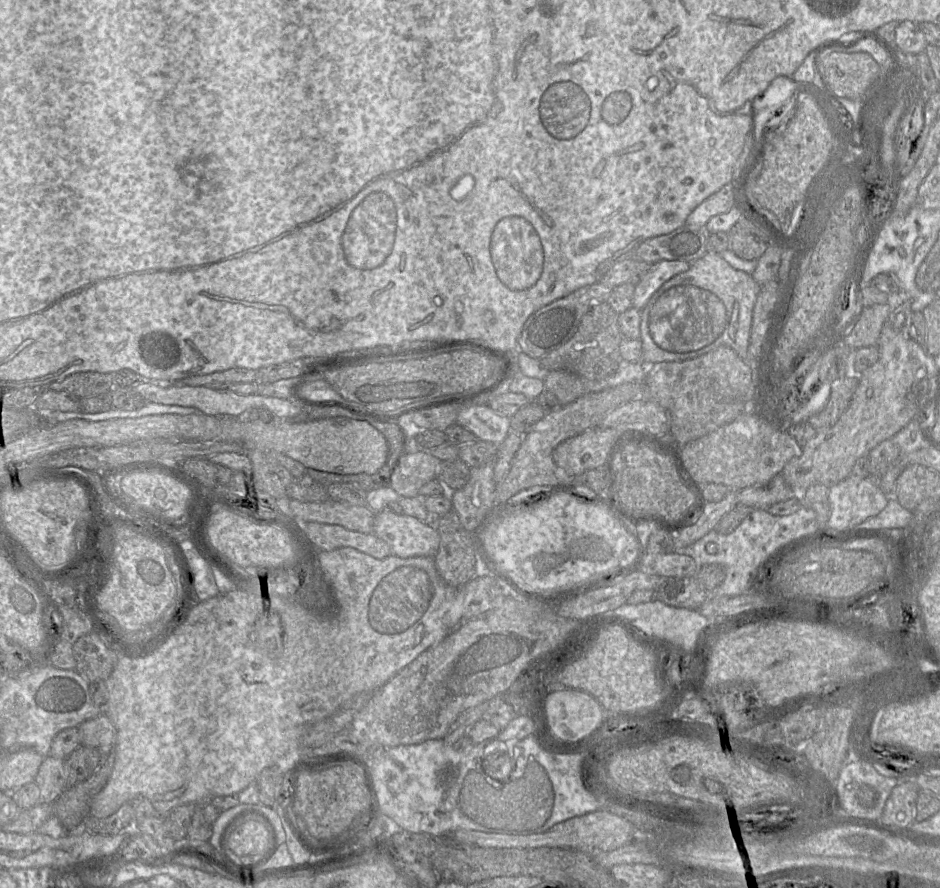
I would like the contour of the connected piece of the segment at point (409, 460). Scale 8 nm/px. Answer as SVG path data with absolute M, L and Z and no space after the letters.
M423 451L404 452L393 469L389 485L400 496L416 497L426 482L437 478L441 463Z

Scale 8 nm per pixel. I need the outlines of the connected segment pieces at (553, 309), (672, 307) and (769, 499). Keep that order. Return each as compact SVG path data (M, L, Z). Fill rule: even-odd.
M601 282L584 286L534 312L525 322L518 340L518 351L540 360L566 343L577 331L583 315L594 305L607 302L614 287Z
M707 252L690 268L664 283L641 310L640 340L642 363L646 366L664 361L680 361L705 354L720 345L731 347L742 359L748 353L753 308L760 291L751 274L733 268L720 253Z
M781 472L768 482L755 484L737 491L737 504L748 505L756 509L767 509L777 502L800 495L799 490L792 490L785 482Z

